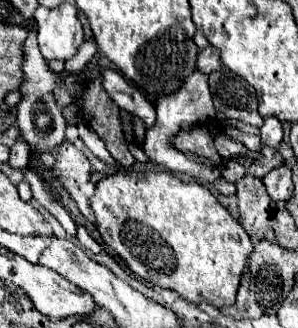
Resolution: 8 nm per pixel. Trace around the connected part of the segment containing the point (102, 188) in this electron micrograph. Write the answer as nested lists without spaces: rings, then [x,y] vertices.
[[[141,171],[141,173],[115,173],[107,175],[97,183],[95,195],[91,197],[91,209],[95,223],[105,243],[127,263],[127,267],[141,279],[177,291],[191,303],[207,301],[221,309],[235,305],[241,273],[247,265],[247,257],[253,249],[251,237],[237,219],[209,193],[203,185],[191,181],[183,183],[173,173],[163,171]]]

